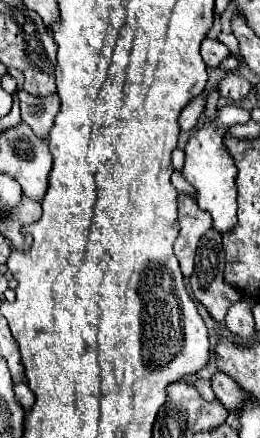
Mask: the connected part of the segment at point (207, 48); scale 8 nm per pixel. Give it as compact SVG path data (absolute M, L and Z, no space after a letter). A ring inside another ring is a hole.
M205 39L201 43L201 57L205 61L205 65L209 69L215 69L221 65L223 59L229 57L229 49L221 43L221 41L215 41L215 39Z

